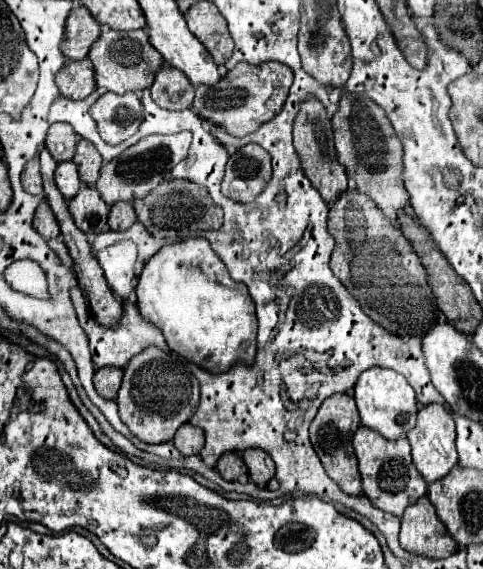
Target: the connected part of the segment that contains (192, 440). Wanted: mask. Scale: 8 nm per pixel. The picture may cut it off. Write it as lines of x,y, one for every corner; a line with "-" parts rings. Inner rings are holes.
184,424
178,428
174,436
174,446
182,456
194,456
200,454
204,446
204,432
192,424

